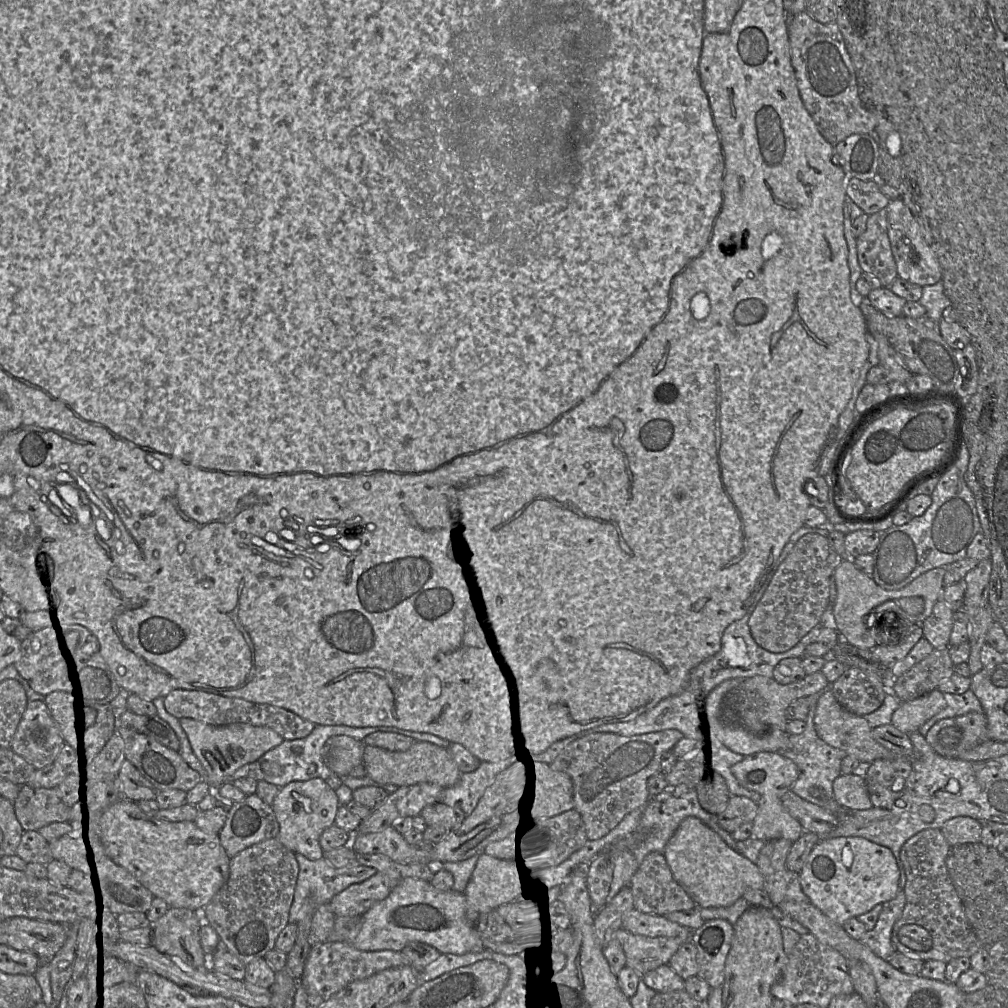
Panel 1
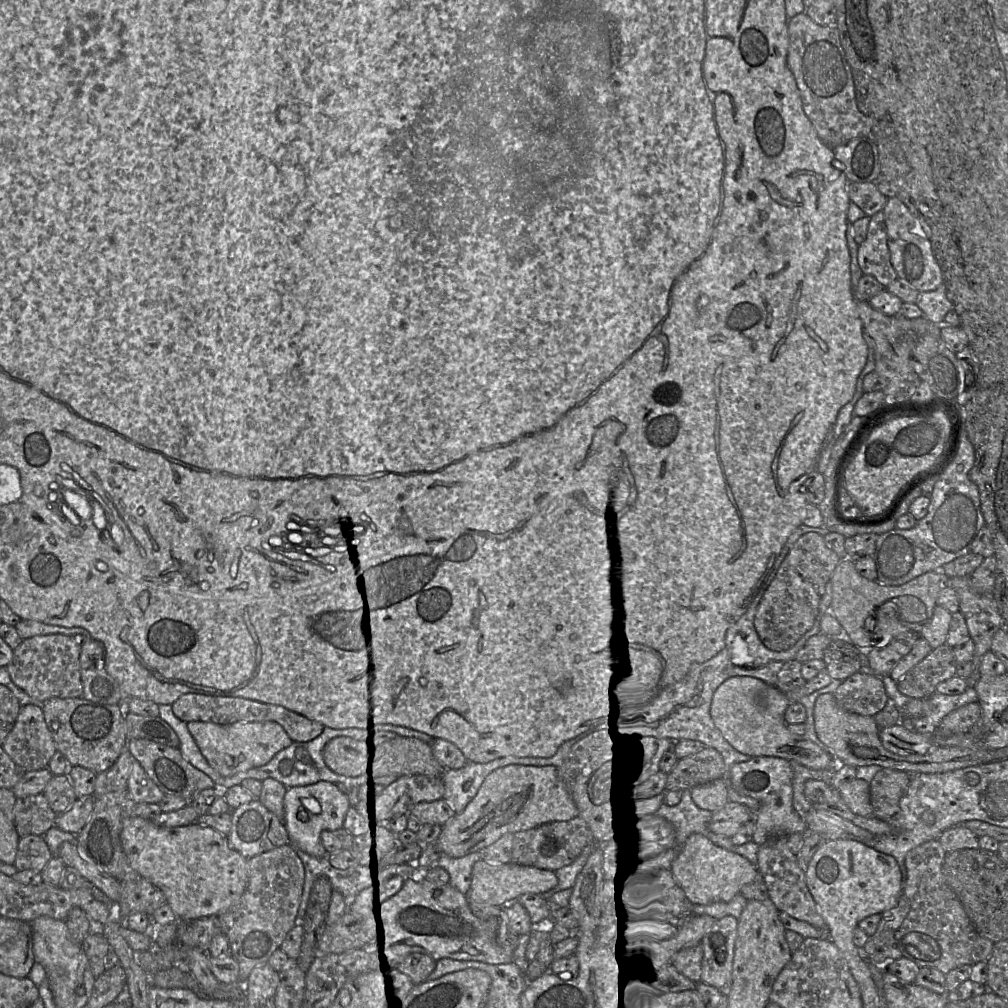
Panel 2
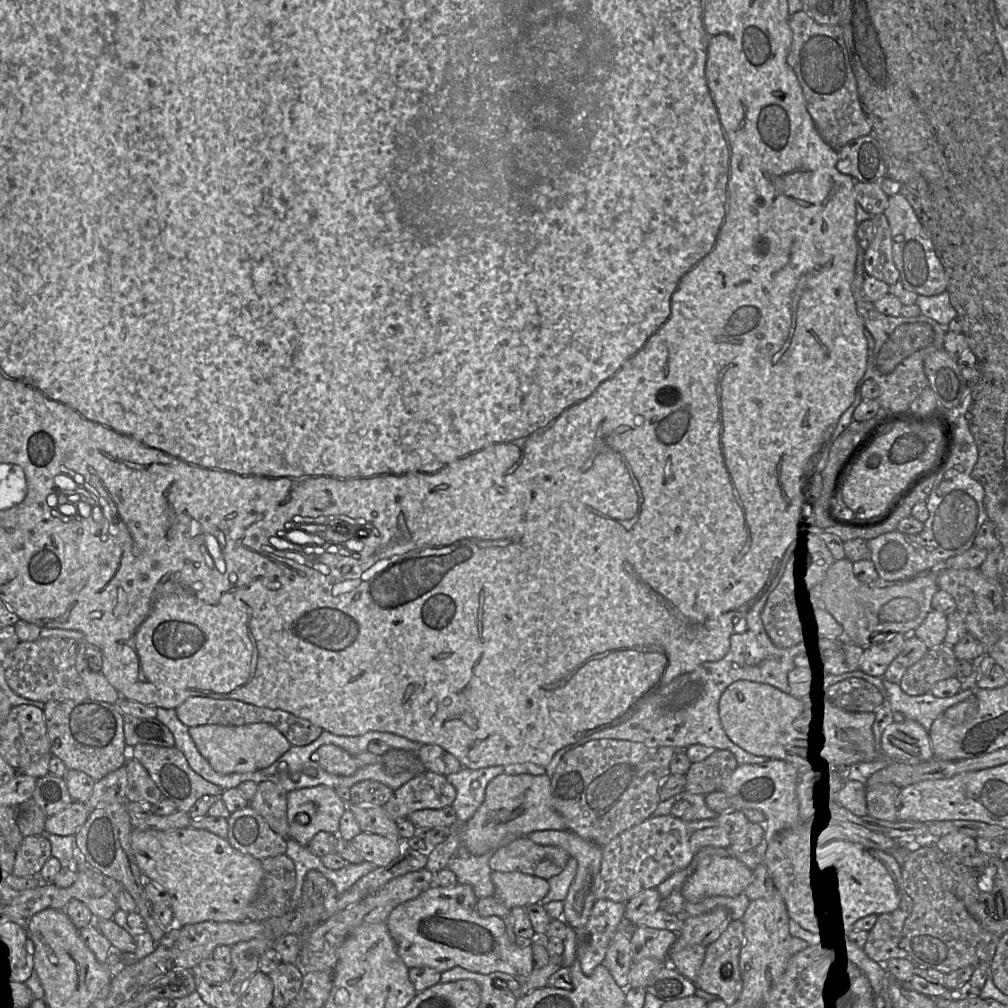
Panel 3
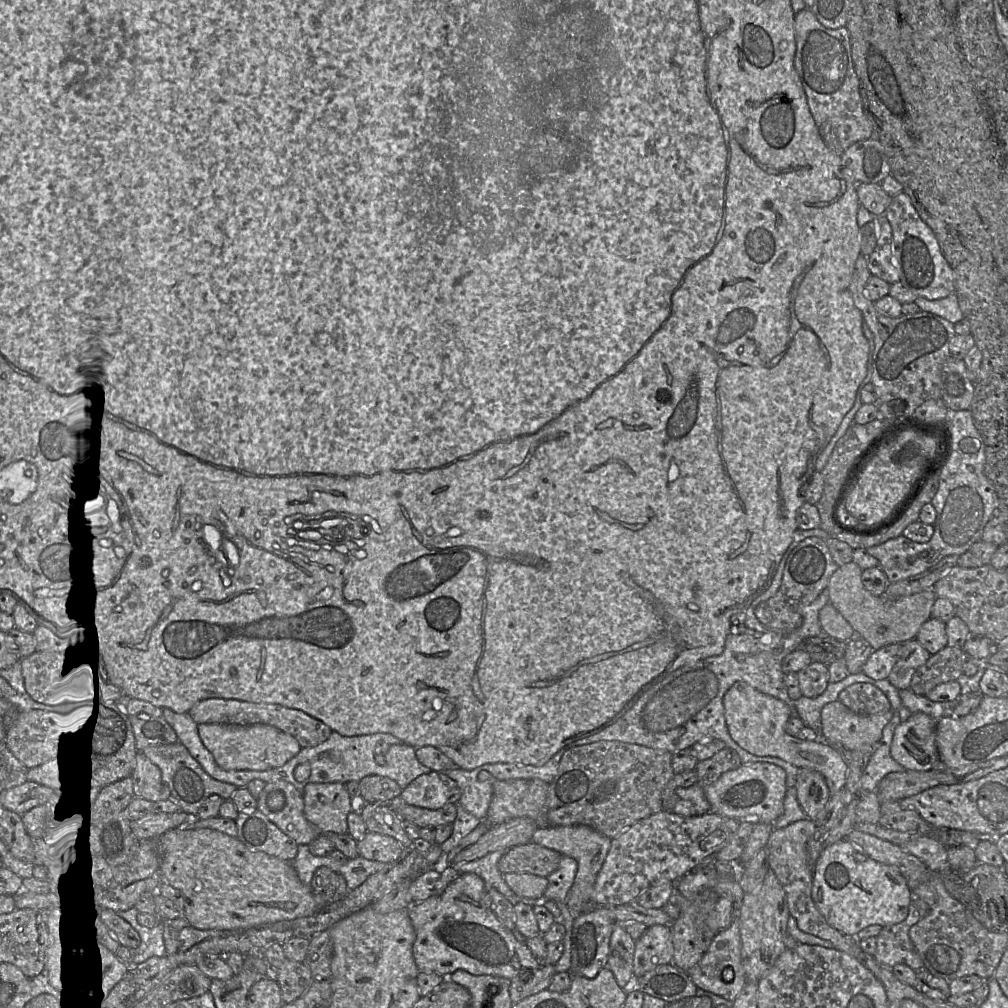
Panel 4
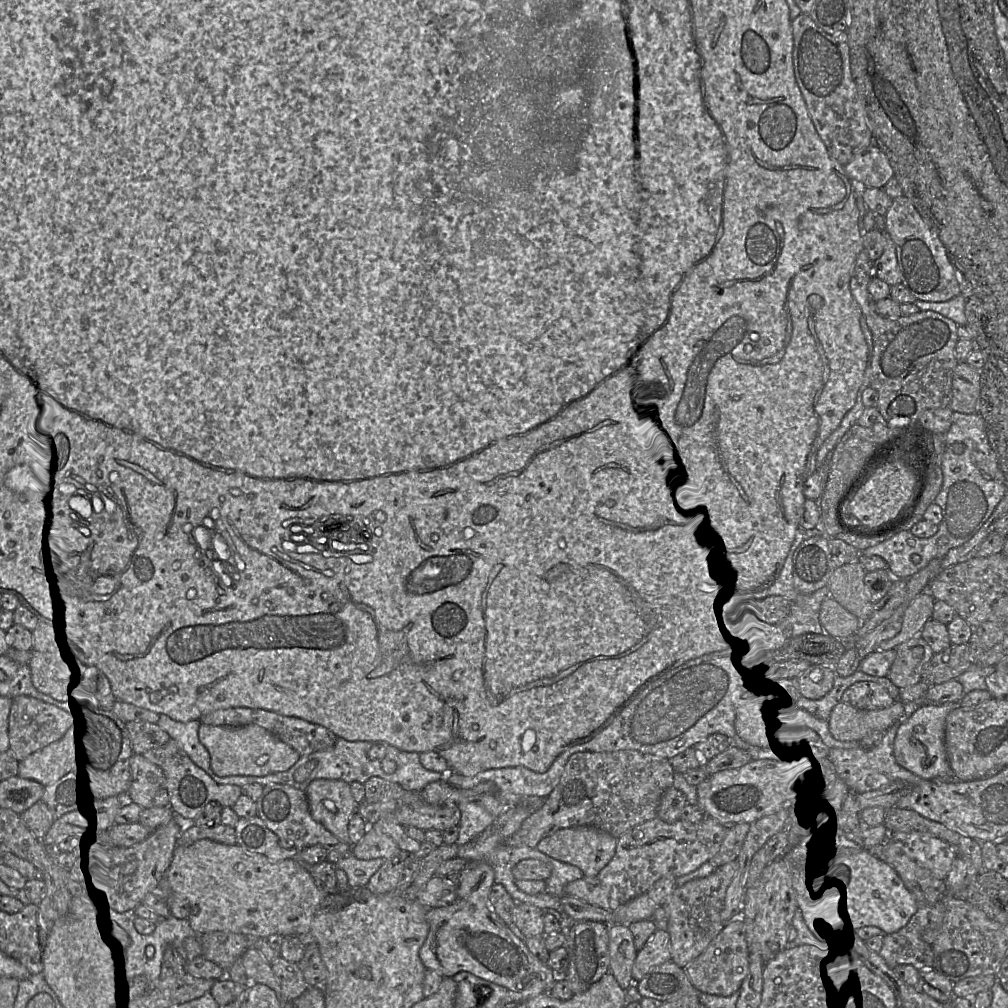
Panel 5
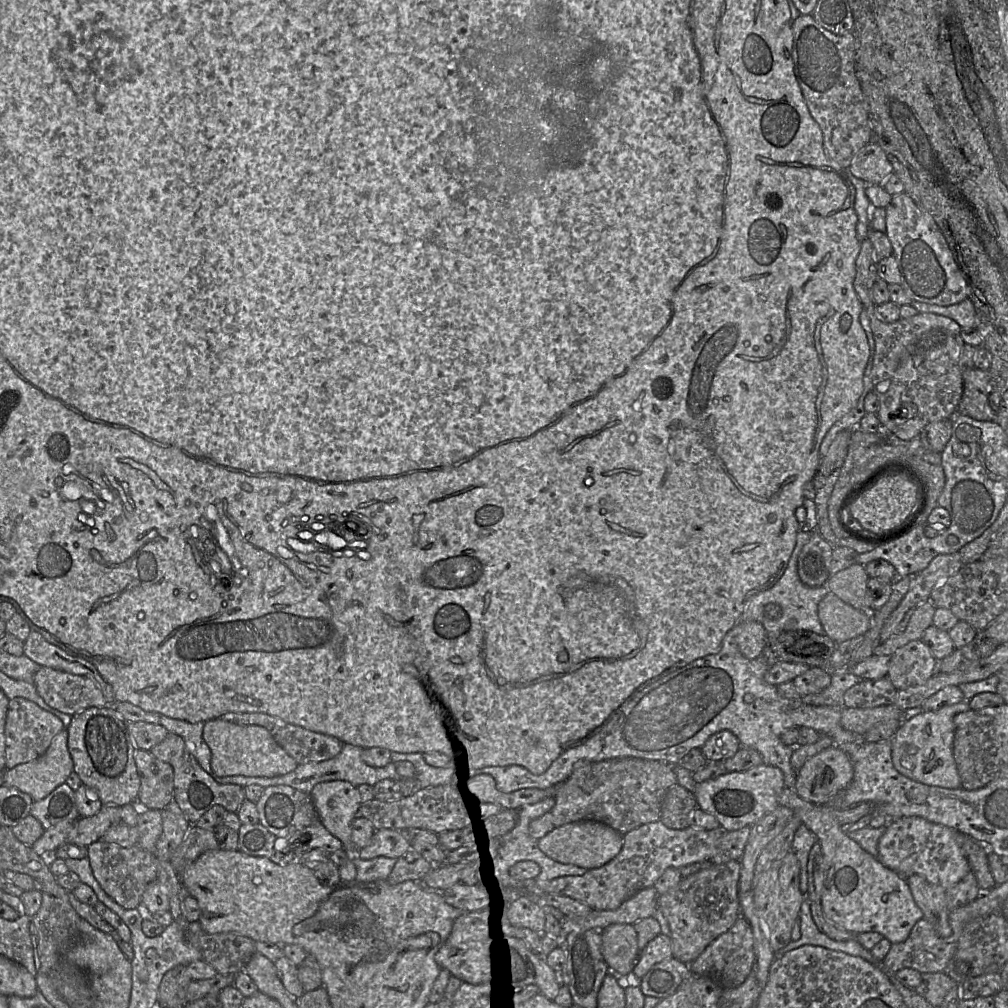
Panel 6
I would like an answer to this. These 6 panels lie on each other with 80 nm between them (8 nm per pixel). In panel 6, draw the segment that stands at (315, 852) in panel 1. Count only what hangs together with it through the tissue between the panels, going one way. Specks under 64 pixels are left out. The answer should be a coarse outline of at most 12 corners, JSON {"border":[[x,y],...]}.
{"border":[[348,781],[316,784],[310,797],[324,827],[354,851],[362,804]]}

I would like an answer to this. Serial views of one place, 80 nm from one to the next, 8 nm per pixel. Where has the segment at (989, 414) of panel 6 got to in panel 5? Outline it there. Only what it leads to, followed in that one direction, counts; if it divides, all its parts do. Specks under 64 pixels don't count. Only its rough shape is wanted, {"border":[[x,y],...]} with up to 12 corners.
{"border":[[959,362],[949,408],[978,414],[981,373]]}

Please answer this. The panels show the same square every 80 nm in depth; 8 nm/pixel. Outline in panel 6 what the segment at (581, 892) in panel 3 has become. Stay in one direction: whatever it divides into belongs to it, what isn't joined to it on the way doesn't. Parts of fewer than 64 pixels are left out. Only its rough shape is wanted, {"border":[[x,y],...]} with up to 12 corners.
{"border":[[594,820],[562,825],[538,840],[562,864],[599,868],[623,836]]}

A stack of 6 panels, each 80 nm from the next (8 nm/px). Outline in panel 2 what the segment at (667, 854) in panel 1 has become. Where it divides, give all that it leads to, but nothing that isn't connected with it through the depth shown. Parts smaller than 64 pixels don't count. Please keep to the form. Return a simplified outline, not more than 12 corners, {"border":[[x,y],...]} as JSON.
{"border":[[693,833],[671,873],[694,905],[729,902],[759,871]]}

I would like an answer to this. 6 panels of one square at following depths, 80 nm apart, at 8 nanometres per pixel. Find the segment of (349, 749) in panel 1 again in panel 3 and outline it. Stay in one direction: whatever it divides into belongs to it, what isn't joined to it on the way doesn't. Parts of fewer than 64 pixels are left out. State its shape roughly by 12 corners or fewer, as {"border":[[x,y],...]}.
{"border":[[334,744],[317,753],[327,772],[352,775],[380,761],[370,751],[352,755]]}

